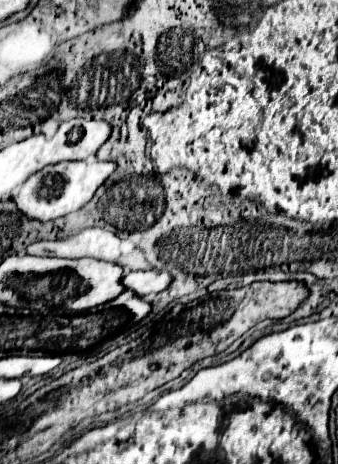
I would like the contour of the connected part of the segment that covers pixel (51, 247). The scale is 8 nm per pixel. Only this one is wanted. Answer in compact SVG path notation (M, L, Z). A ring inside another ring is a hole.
M88 228L74 236L60 238L60 240L42 240L34 242L26 248L28 254L36 256L58 256L58 258L98 258L118 262L120 252L120 238L108 230Z

